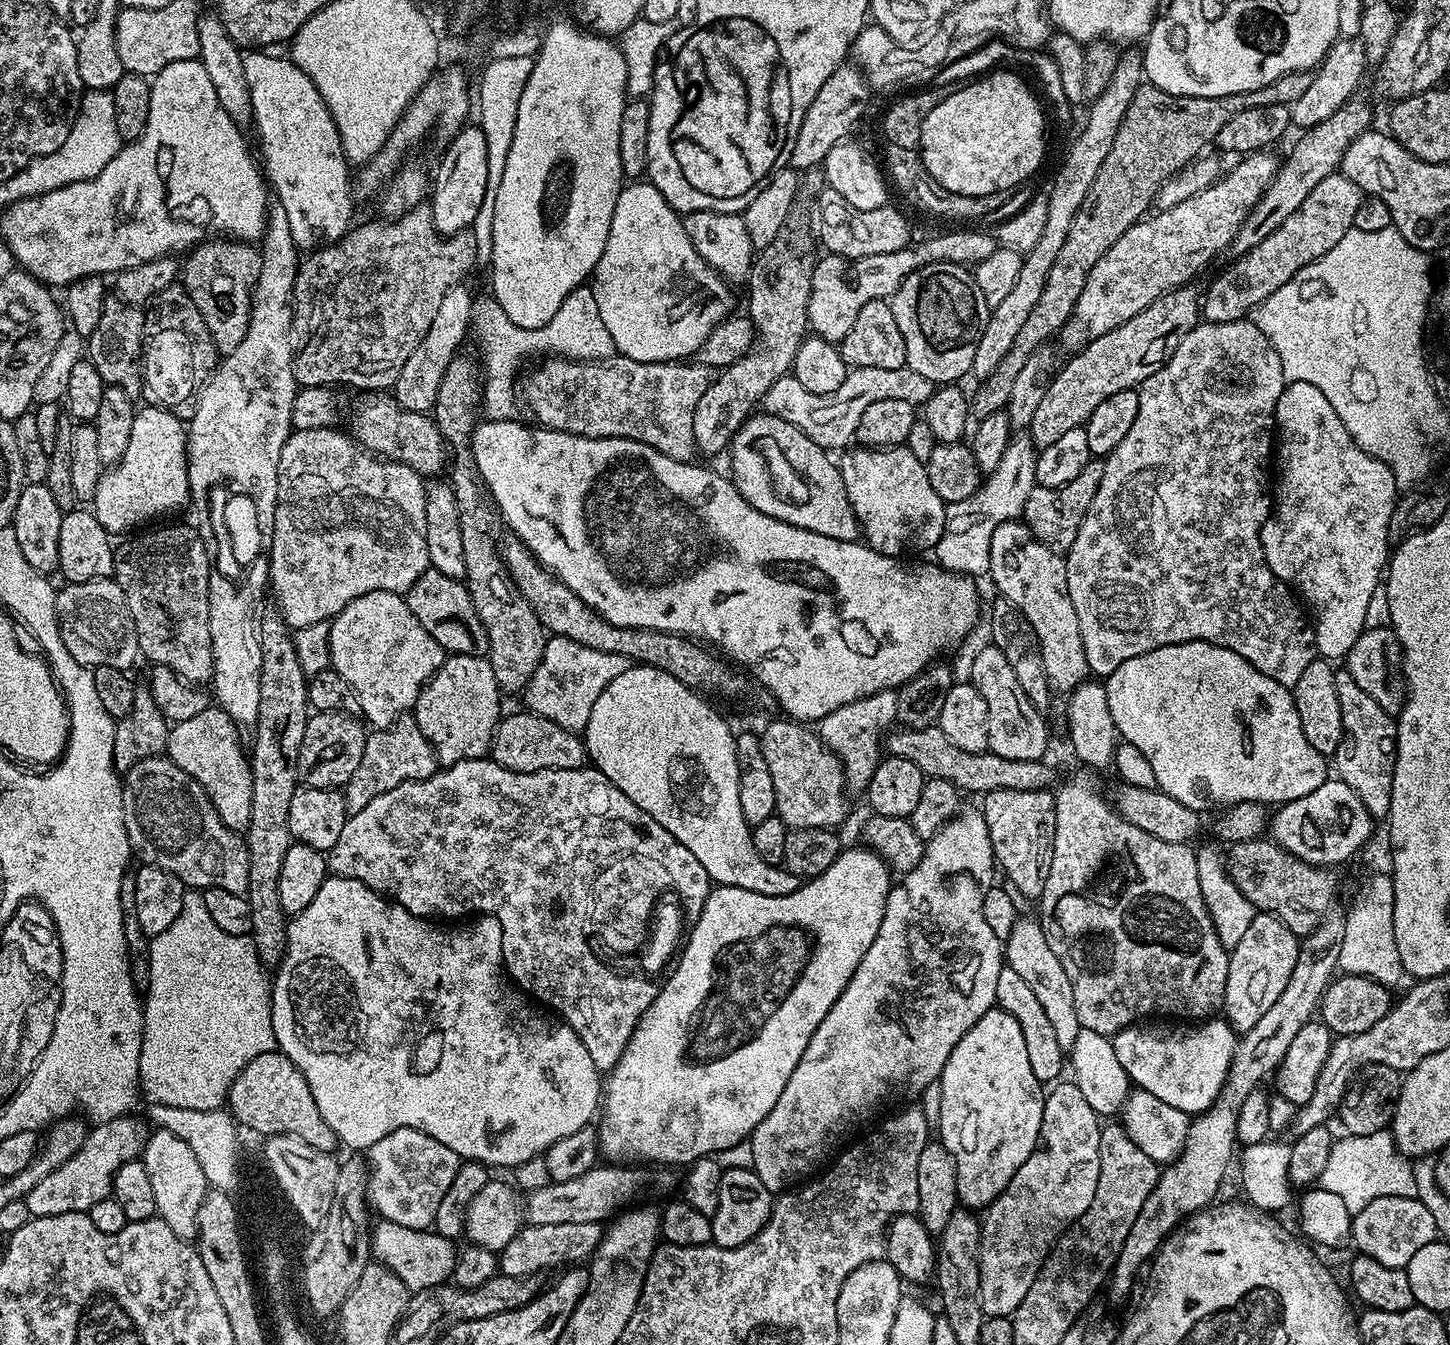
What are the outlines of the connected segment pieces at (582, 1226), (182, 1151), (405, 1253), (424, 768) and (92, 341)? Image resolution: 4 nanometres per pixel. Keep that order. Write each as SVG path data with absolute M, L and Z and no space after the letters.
M550 1222L549 1224L528 1224L506 1242L506 1246L498 1253L498 1272L501 1276L534 1276L543 1273L543 1268L560 1266L572 1266L577 1262L584 1262L591 1257L600 1243L602 1235L601 1225L597 1222Z
M163 1130L152 1133L145 1139L142 1159L146 1166L146 1175L150 1177L150 1187L154 1189L156 1216L166 1222L166 1226L170 1226L170 1230L174 1230L178 1238L195 1241L196 1231L200 1228L198 1209L202 1207L202 1198L209 1189L206 1175L198 1166L190 1146L182 1142L181 1138Z
M377 1219L370 1228L370 1252L375 1263L382 1264L398 1276L409 1293L421 1292L451 1281L456 1265L453 1241L434 1230L398 1226L398 1222Z
M401 714L389 728L378 728L368 732L368 741L362 750L362 762L354 770L354 778L344 785L344 806L349 813L362 810L366 802L374 802L378 794L394 790L403 780L425 780L437 772L436 752L428 741L429 733L418 726L415 715Z
M114 294L105 299L102 318L94 334L86 338L86 356L98 370L105 385L126 390L133 398L142 392L142 357L144 355L144 318L146 312L139 304L122 302Z

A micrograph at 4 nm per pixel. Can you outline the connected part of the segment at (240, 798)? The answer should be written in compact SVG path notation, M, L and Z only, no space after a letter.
M209 706L202 714L186 718L186 722L172 724L168 733L166 755L191 776L208 796L207 803L222 818L232 832L247 833L250 826L252 801L252 769L246 748L240 745L241 729L219 706Z

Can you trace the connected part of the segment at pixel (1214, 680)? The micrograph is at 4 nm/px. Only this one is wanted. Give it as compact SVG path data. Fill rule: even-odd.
M1201 640L1162 646L1158 650L1138 654L1138 658L1130 658L1130 662L1122 662L1122 666L1118 666L1118 670L1114 670L1114 674L1107 676L1102 685L1105 688L1106 699L1110 706L1110 715L1114 720L1117 733L1122 737L1123 743L1133 744L1138 746L1138 750L1142 750L1142 758L1146 758L1146 762L1150 762L1155 787L1170 795L1171 798L1176 798L1178 802L1182 802L1182 805L1194 809L1199 814L1205 811L1204 808L1212 808L1215 804L1231 806L1241 804L1247 800L1257 800L1259 804L1269 806L1286 804L1294 798L1302 798L1306 794L1318 790L1318 786L1322 786L1329 775L1328 768L1324 765L1327 764L1325 756L1318 754L1318 750L1314 750L1314 746L1310 746L1310 742L1306 742L1306 738L1300 735L1299 731L1292 730L1292 732L1282 733L1277 738L1276 744L1260 744L1260 736L1268 736L1272 732L1272 728L1268 723L1288 724L1296 720L1296 704L1292 701L1292 694L1289 689L1284 688L1278 682L1274 682L1274 678L1262 674L1262 670L1258 670L1253 664L1246 662L1246 658L1242 658L1242 654L1234 654L1234 650L1229 648L1223 648L1217 644L1207 644ZM1268 767L1276 768L1280 780L1271 780L1268 776L1260 776L1260 768Z

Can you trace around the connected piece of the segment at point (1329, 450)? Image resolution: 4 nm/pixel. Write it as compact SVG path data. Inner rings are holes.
M1291 382L1282 390L1282 398L1278 398L1278 406L1276 407L1276 432L1278 433L1278 443L1274 448L1274 503L1272 514L1266 518L1260 531L1262 554L1270 571L1283 584L1299 593L1310 612L1310 607L1312 607L1313 613L1311 612L1311 615L1314 617L1317 653L1329 662L1343 661L1348 655L1350 646L1354 646L1354 642L1358 642L1358 638L1369 623L1368 607L1372 604L1372 595L1375 594L1376 587L1379 584L1381 587L1382 573L1390 559L1387 526L1390 523L1391 511L1396 508L1398 485L1394 474L1388 467L1382 462L1378 462L1378 458L1362 451L1354 442L1354 438L1350 438L1350 430L1346 430L1346 426L1342 426L1342 418L1338 418L1338 414L1334 414L1334 406L1330 406L1326 394L1322 394L1322 390L1318 390L1318 386L1310 386L1310 382Z

